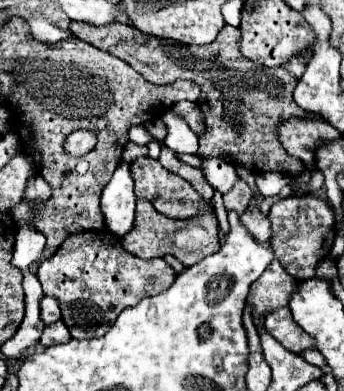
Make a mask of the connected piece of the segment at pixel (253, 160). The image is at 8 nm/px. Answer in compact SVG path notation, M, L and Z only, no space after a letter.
M70 22L68 30L76 38L128 62L148 82L168 84L178 78L196 82L200 86L198 108L204 112L206 124L206 132L200 136L198 156L224 158L252 170L254 174L280 172L286 176L296 176L304 170L304 164L290 156L280 144L278 126L290 118L322 118L314 112L302 110L294 102L292 88L298 80L290 72L284 68L268 68L242 56L238 28L224 26L218 38L206 46L186 46L180 42L146 36L138 28L118 22L112 24L112 30L110 26Z

